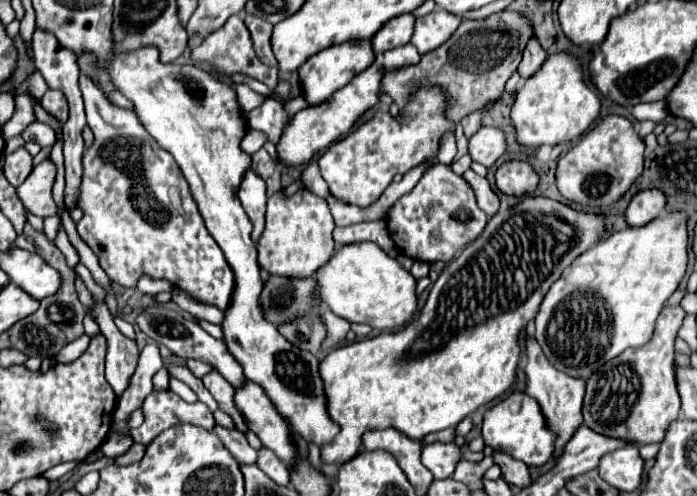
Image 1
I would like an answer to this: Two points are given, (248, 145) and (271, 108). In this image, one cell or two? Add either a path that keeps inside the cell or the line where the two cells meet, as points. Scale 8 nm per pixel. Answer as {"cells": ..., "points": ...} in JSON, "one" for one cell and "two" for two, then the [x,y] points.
{"cells":"two","points":[[248,129],[261,130],[261,132],[267,134],[268,140]]}

